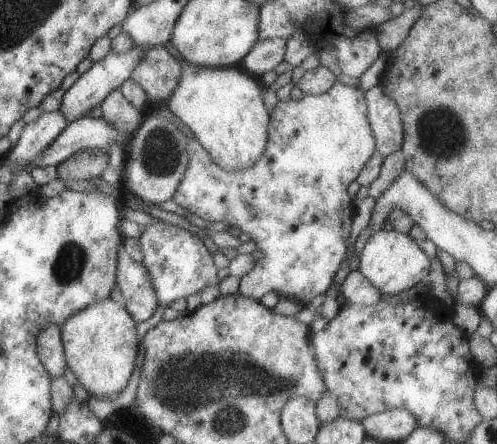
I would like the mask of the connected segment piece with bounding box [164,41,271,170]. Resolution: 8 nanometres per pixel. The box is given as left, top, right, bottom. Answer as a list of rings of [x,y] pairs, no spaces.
[[[171,41],[165,43],[165,48],[179,61],[181,76],[172,97],[166,106],[194,133],[194,137],[210,154],[213,162],[225,170],[248,169],[258,161],[267,148],[269,136],[269,121],[271,120],[264,105],[262,88],[264,85],[254,74],[243,70],[242,66],[202,67],[187,62]]]

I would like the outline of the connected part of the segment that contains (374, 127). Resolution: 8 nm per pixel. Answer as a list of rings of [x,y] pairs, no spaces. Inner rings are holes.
[[[381,85],[366,91],[365,100],[367,103],[367,118],[375,139],[376,152],[386,158],[394,152],[401,150],[403,146],[405,135],[400,110],[395,101],[384,93]]]

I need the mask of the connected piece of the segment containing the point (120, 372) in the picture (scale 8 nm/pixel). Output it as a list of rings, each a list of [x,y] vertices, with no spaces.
[[[109,297],[72,313],[61,326],[67,366],[90,396],[113,398],[127,386],[141,356],[137,325],[125,308]]]

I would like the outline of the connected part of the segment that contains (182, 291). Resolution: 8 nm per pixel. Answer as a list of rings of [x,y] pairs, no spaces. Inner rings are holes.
[[[159,220],[157,224],[143,226],[138,240],[143,253],[141,264],[150,276],[157,305],[171,307],[179,299],[188,299],[189,296],[220,283],[219,268],[216,267],[213,256],[197,235]]]

